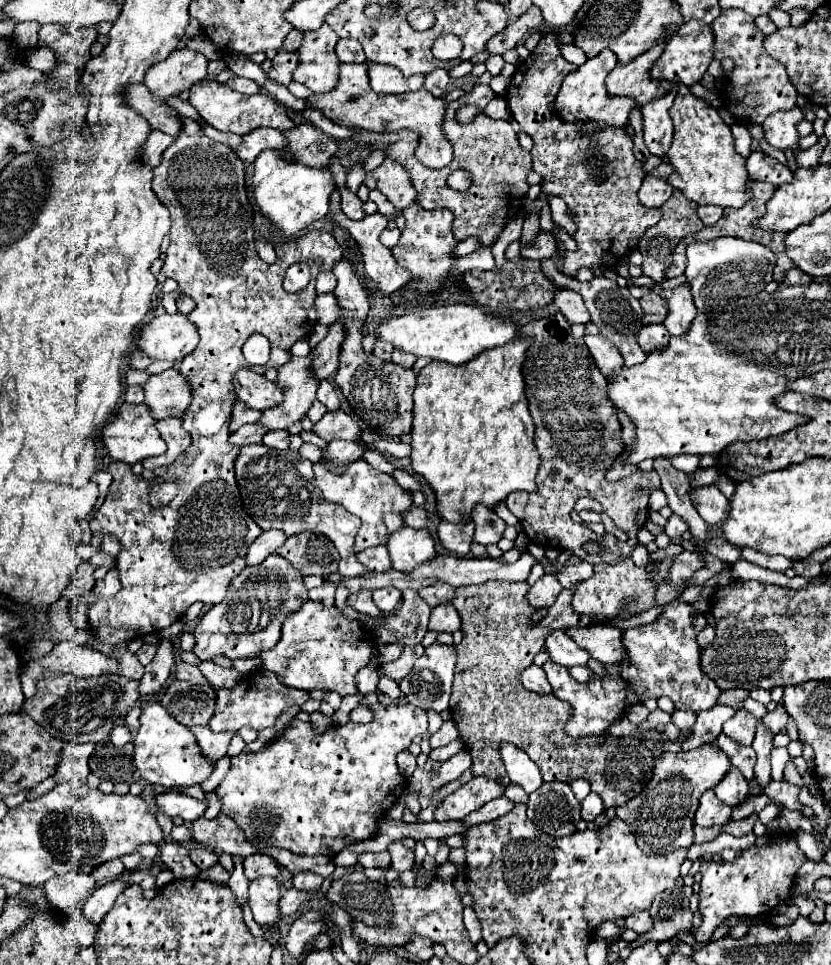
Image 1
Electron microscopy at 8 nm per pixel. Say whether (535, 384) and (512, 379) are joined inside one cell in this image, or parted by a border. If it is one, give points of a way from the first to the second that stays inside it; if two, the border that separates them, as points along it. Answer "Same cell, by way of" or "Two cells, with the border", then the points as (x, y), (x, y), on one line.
Two cells, with the border (540, 464), (540, 457), (536, 444), (534, 444), (534, 423), (529, 411), (525, 380), (522, 372), (526, 350), (530, 341)

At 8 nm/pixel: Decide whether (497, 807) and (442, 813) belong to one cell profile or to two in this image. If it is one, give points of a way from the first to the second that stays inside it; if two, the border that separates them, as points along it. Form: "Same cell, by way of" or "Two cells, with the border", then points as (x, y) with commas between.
Two cells, with the border (460, 821), (463, 817), (467, 817), (469, 813), (473, 813), (475, 809), (479, 809), (479, 807), (489, 803), (491, 799), (502, 797), (504, 794)

